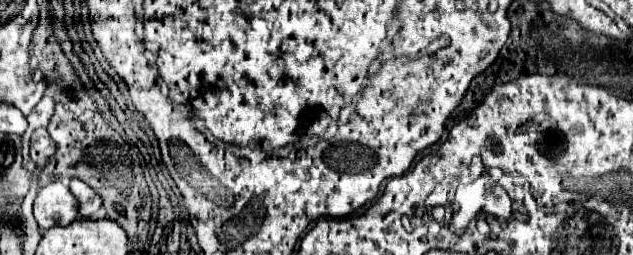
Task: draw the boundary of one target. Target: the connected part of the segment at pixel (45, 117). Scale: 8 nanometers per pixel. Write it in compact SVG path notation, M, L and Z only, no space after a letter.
M45 95L45 97L41 99L41 103L39 103L37 107L34 107L32 111L29 113L29 115L27 115L26 119L28 121L28 127L25 133L29 133L29 139L23 139L22 135L22 145L21 145L22 152L23 152L23 143L25 143L25 141L30 141L31 133L33 133L35 129L41 127L46 128L47 125L49 125L49 121L51 121L51 115L53 115L53 107L55 107L55 101L53 101L53 99L49 97L49 95Z

